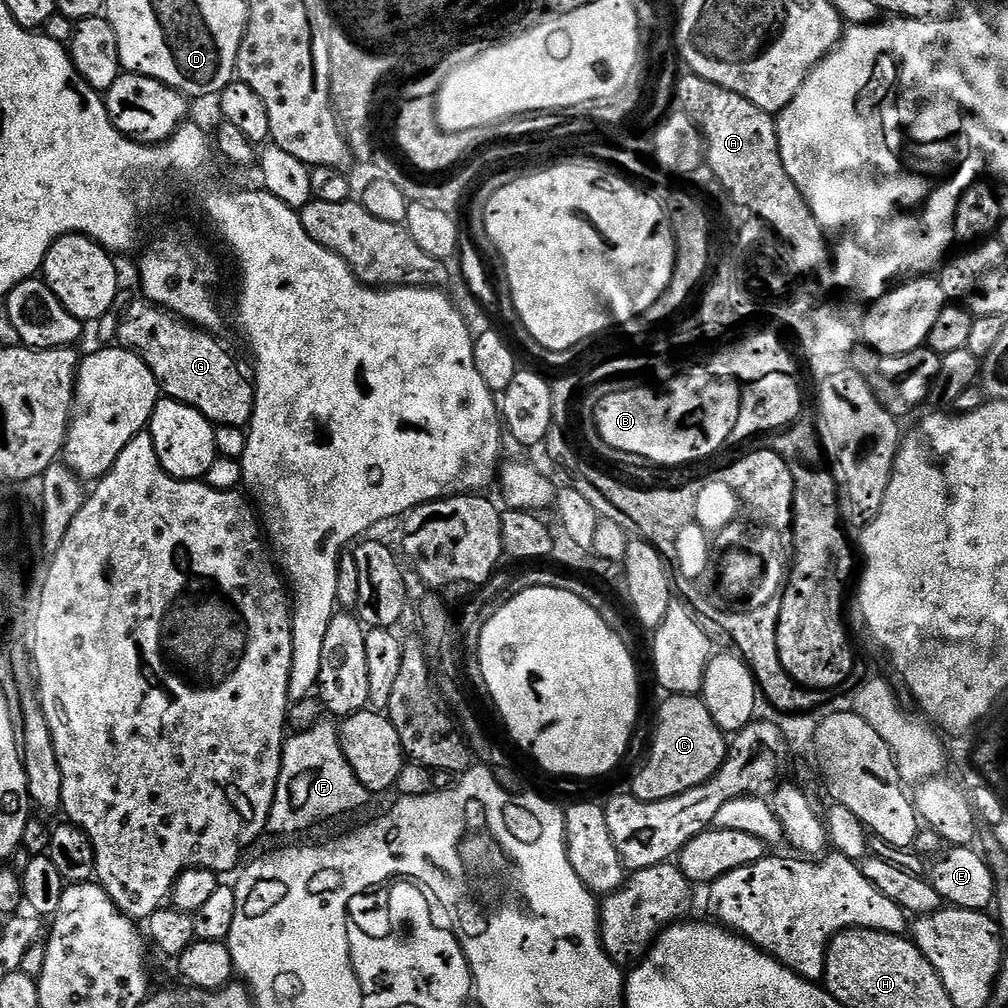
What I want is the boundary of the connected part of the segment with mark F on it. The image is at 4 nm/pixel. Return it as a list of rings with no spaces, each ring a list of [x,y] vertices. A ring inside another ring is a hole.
[[[316,724],[297,736],[289,735],[285,739],[284,757],[268,815],[267,831],[306,830],[316,816],[340,812],[340,808],[348,808],[348,804],[360,804],[360,800],[370,795],[362,782],[358,782],[350,762],[346,762],[346,754],[340,749],[340,733],[337,725],[332,724]]]

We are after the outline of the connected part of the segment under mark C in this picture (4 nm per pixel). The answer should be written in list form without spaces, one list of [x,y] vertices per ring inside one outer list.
[[[674,695],[667,699],[660,708],[660,721],[652,740],[652,757],[633,778],[630,788],[631,795],[646,802],[674,798],[674,794],[705,784],[719,770],[730,751],[725,732],[716,725],[714,718],[710,718],[710,710],[703,699]]]

